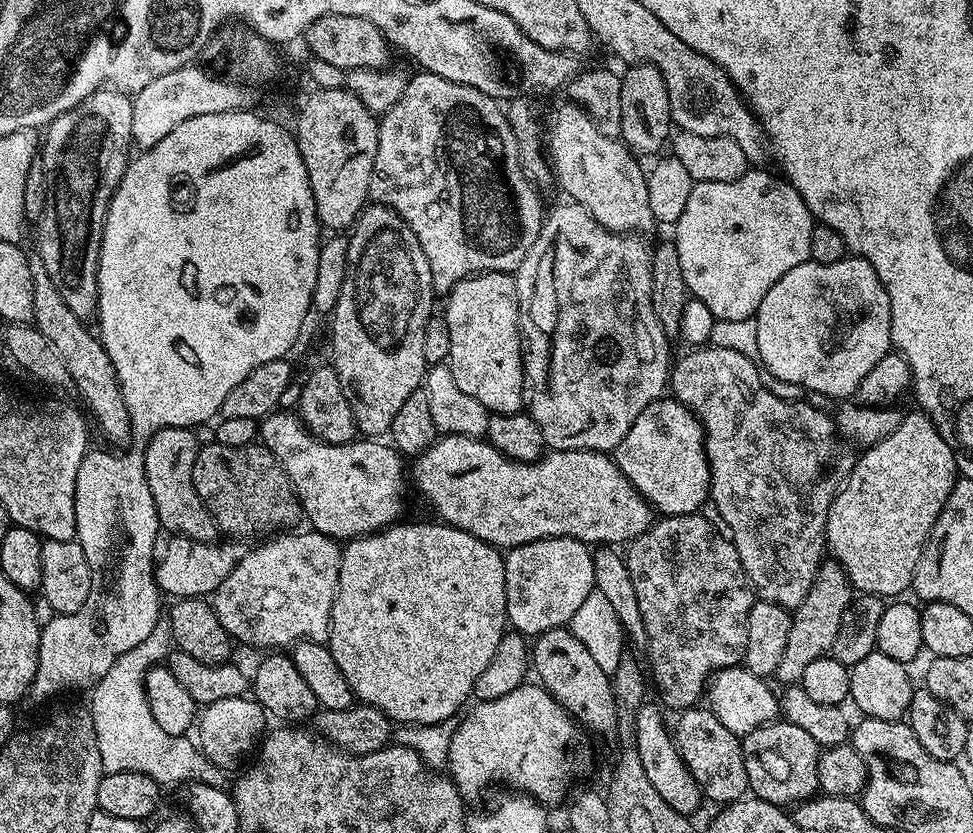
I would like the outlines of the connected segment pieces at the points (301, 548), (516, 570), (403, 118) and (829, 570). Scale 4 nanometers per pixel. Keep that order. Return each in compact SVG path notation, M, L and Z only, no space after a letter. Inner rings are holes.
M307 531L265 539L264 545L249 550L218 586L210 603L233 641L268 648L264 650L284 650L297 640L327 641L342 548L321 532Z
M569 536L535 540L507 549L504 569L508 624L528 638L541 636L551 628L565 627L596 587L592 554L589 545Z
M423 70L415 74L417 76L407 77L398 102L394 102L392 109L379 117L378 154L374 154L369 197L375 203L385 204L387 208L394 209L407 222L410 230L414 230L422 246L422 254L426 254L426 262L430 262L433 293L447 294L458 282L462 282L468 276L477 276L479 272L515 273L516 267L522 262L522 258L526 258L530 246L534 246L538 238L540 227L544 224L546 208L540 205L540 196L536 193L537 185L529 180L524 172L516 139L512 133L512 127L508 125L505 109L499 108L496 105L499 103L493 97L482 94L482 90L474 90L474 86L462 86L462 82L450 82L450 78L438 78L438 74L430 74Z
M831 558L821 563L820 569L814 574L814 582L802 598L802 602L792 612L790 635L786 641L786 651L782 654L782 662L778 662L775 679L781 680L781 685L799 685L802 673L807 670L817 658L829 655L834 646L834 638L838 638L838 626L842 622L842 614L851 606L854 599L854 589L846 570Z

